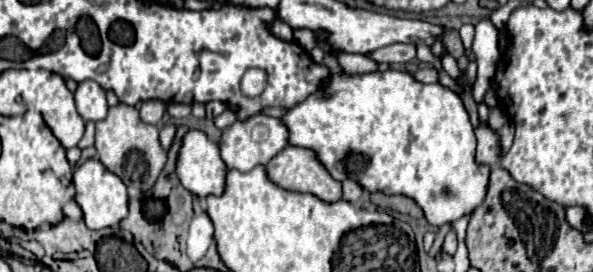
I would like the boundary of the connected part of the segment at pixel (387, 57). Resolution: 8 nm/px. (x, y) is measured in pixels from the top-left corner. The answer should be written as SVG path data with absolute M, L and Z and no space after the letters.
M389 44L385 48L371 52L369 56L375 62L393 64L393 62L411 62L415 58L415 54L417 54L417 48L413 44Z

